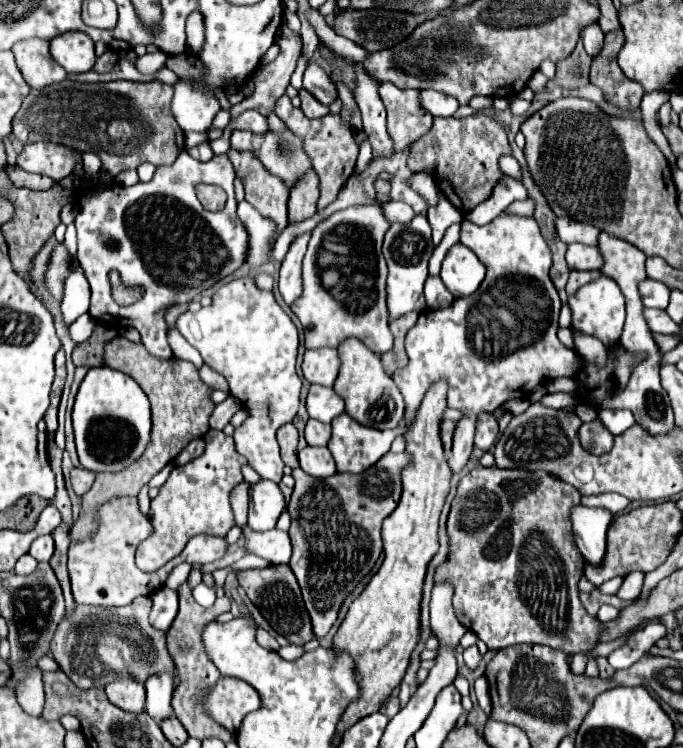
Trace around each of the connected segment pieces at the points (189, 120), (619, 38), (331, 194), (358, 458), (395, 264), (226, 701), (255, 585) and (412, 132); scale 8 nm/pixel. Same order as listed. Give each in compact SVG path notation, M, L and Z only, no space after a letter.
M180 80L174 86L172 114L184 132L206 132L212 126L220 104L214 96L196 92L192 84L192 80Z
M616 28L606 34L600 54L592 58L590 82L604 92L604 98L608 102L612 102L618 108L626 108L634 112L640 106L644 90L638 82L628 80L620 70L620 66L616 64L616 56L622 44L624 44L622 28Z
M282 96L276 102L274 112L286 122L286 126L304 140L304 152L308 154L316 174L320 176L320 200L318 200L318 210L322 210L324 206L328 206L340 192L340 188L346 184L346 180L350 178L350 174L354 172L354 164L356 164L356 156L358 156L358 146L352 138L352 130L344 128L344 120L340 120L340 116L328 114L322 118L306 118L304 112L300 108L294 108L288 96Z
M348 414L332 420L332 438L328 450L332 452L338 472L360 474L376 464L396 438L396 430L376 430L358 424Z
M414 216L408 224L392 224L384 236L382 246L384 258L388 262L388 314L390 320L400 318L414 310L424 310L422 306L422 288L428 278L428 260L434 252L432 232L426 216Z
M221 676L208 696L208 712L230 732L236 732L242 718L256 708L260 708L258 693L238 678Z
M268 566L264 570L238 570L236 576L238 576L238 584L246 590L252 604L270 622L270 626L278 634L282 634L290 644L302 646L314 638L310 616L304 608L300 588L290 566Z
M390 82L380 84L380 98L388 112L388 134L400 152L432 128L432 114L420 106L420 92L400 90Z

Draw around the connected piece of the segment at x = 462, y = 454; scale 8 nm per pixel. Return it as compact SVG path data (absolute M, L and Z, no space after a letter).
M502 212L486 226L462 222L460 242L468 246L486 266L484 282L472 296L458 298L450 308L420 312L418 322L410 328L406 336L406 352L410 362L406 368L398 370L392 376L404 396L406 402L404 418L408 422L412 422L416 408L420 406L428 386L440 378L448 380L448 407L458 408L466 414L462 422L458 422L456 426L452 458L448 460L450 470L454 474L460 472L470 458L470 452L474 448L474 424L480 412L494 412L500 404L504 404L510 398L526 398L538 384L550 382L560 376L574 376L576 372L580 372L580 366L584 364L580 354L576 350L568 350L556 336L560 298L548 276L552 254L534 218Z

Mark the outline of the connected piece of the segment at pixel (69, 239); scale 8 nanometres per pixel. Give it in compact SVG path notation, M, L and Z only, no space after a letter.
M73 223L66 227L64 244L70 255L74 257L77 253L77 232Z

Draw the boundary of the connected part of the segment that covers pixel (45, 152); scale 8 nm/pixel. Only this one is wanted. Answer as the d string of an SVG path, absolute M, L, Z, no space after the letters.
M46 142L24 146L24 150L16 158L16 164L22 170L44 174L54 180L70 176L78 166L78 162L80 162L80 152L60 144L46 144Z

